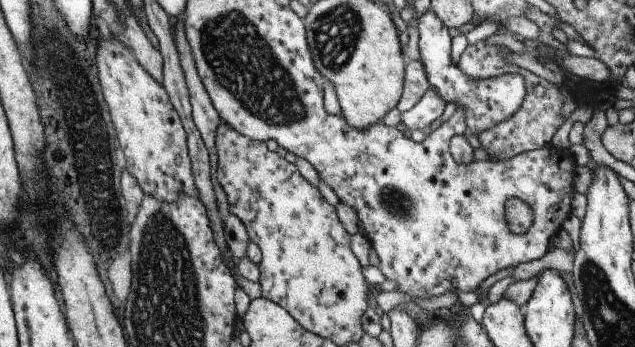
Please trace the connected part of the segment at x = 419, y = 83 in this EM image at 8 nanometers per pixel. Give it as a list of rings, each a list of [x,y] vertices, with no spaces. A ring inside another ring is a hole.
[[[420,60],[409,62],[405,67],[403,94],[399,98],[397,108],[401,113],[411,110],[429,89],[429,81],[423,63]]]

